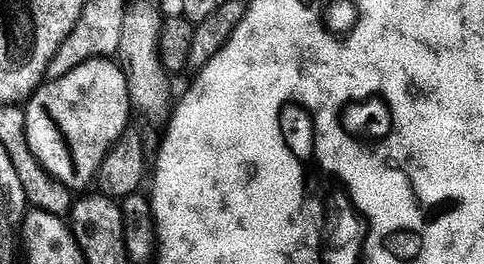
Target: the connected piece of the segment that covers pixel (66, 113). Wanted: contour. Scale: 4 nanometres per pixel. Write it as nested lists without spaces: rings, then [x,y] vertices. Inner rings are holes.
[[[94,58],[77,66],[58,78],[48,79],[40,84],[30,100],[26,101],[27,137],[33,154],[67,188],[78,190],[95,179],[101,162],[115,143],[128,131],[127,123],[133,120],[131,95],[122,67],[114,59]]]

